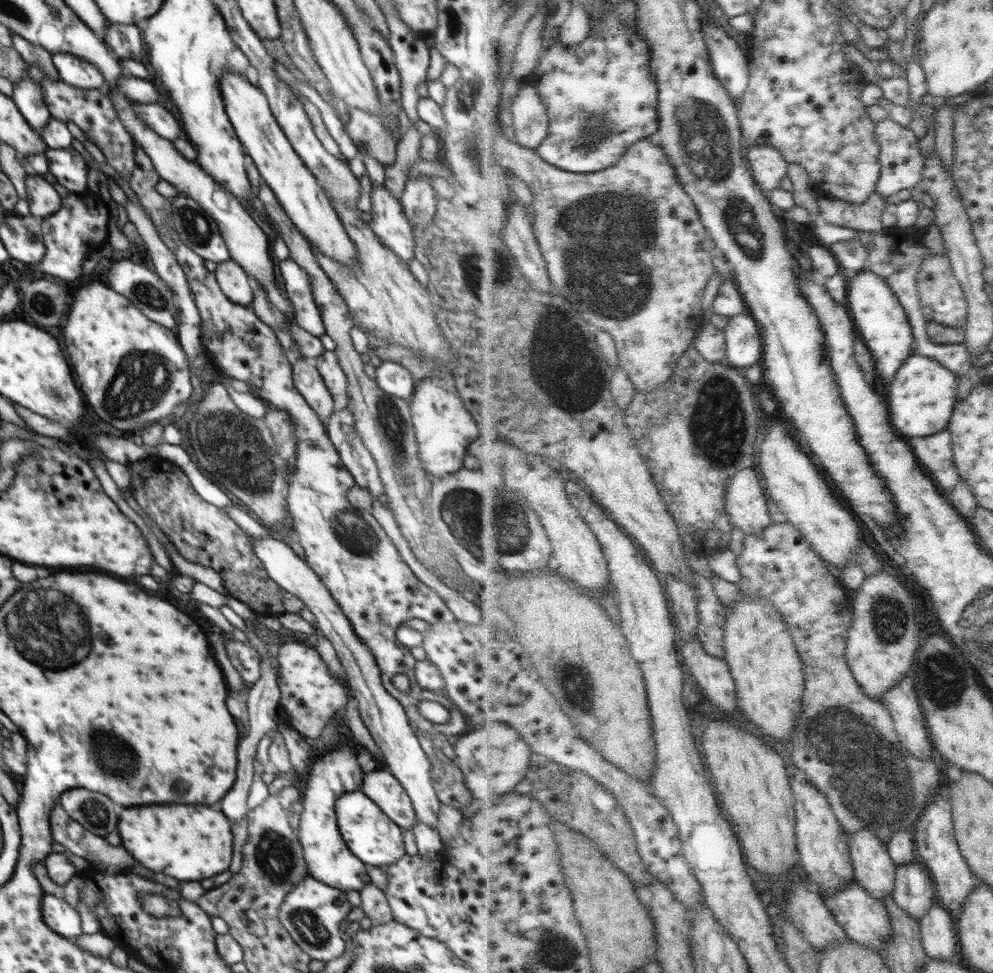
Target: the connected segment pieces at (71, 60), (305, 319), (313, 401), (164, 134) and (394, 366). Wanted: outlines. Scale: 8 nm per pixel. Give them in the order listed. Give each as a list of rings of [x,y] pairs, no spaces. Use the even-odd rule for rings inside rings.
[[[70,53],[51,55],[54,68],[62,81],[79,89],[101,89],[106,86],[105,79],[94,64]]]
[[[289,258],[280,262],[278,270],[280,270],[286,296],[290,299],[289,302],[292,304],[295,320],[300,329],[316,337],[324,335],[323,318],[314,301],[310,279],[306,272]]]
[[[292,359],[293,381],[298,392],[306,400],[306,403],[324,421],[332,416],[332,411],[337,407],[337,399],[330,395],[324,380],[316,367],[301,359]]]
[[[133,101],[133,111],[150,130],[166,140],[184,136],[178,118],[159,103],[142,104]]]
[[[382,361],[375,372],[376,384],[388,394],[409,402],[415,391],[414,379],[410,371],[400,363]]]

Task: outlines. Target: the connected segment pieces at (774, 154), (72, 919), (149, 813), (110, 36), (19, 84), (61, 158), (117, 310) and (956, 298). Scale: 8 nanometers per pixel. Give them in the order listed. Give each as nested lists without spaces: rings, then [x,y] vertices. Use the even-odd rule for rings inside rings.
[[[772,145],[755,146],[750,149],[750,162],[753,162],[758,182],[762,183],[762,188],[770,196],[783,186],[788,174],[789,161],[778,147]]]
[[[45,894],[41,900],[41,911],[46,926],[56,934],[69,939],[82,934],[78,911],[64,899]]]
[[[162,804],[126,808],[118,828],[124,848],[152,872],[168,874],[176,881],[202,881],[224,872],[232,860],[230,822],[222,812],[202,804]]]
[[[109,23],[104,42],[120,59],[130,59],[146,66],[150,62],[145,39],[135,24]]]
[[[24,72],[22,78],[13,82],[11,99],[37,133],[41,132],[52,117],[48,105],[45,103],[40,81],[30,78],[27,72]]]
[[[74,147],[65,149],[50,149],[45,152],[48,159],[49,172],[52,173],[58,184],[62,184],[72,193],[87,193],[89,167],[80,153]]]
[[[96,282],[78,290],[66,318],[62,345],[86,400],[102,420],[120,430],[164,420],[192,394],[191,362],[176,333],[148,320],[107,285]]]
[[[930,253],[924,262],[921,277],[918,278],[922,290],[922,307],[928,318],[938,324],[958,329],[966,325],[968,311],[967,301],[947,255]]]

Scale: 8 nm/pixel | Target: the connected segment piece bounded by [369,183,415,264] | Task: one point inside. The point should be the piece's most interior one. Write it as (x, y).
(390, 224)

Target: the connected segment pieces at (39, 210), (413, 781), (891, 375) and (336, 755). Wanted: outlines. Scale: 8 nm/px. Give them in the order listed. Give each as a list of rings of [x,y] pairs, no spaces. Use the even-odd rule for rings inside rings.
[[[36,172],[33,175],[27,175],[25,186],[26,200],[32,216],[41,219],[60,210],[63,198],[43,175],[38,175]]]
[[[274,536],[249,537],[253,542],[252,550],[262,561],[269,577],[284,590],[302,600],[307,609],[315,616],[318,634],[324,635],[334,646],[346,673],[351,693],[358,701],[360,716],[383,754],[390,774],[398,780],[398,783],[411,798],[417,822],[437,829],[441,802],[432,783],[431,762],[422,750],[416,733],[410,726],[409,716],[406,714],[402,703],[384,688],[381,672],[372,651],[355,633],[350,619],[342,612],[338,603],[333,600],[330,589],[310,568],[306,560],[300,558],[290,546],[286,546],[285,542],[279,538],[274,538]]]
[[[872,270],[860,272],[860,276],[850,286],[851,315],[856,322],[862,337],[869,344],[874,358],[878,361],[878,372],[886,382],[894,382],[901,368],[915,354],[913,323],[901,299],[895,294],[893,287],[880,274]]]
[[[342,741],[335,750],[325,751],[315,756],[310,765],[308,776],[299,782],[303,812],[300,816],[299,841],[303,848],[303,857],[309,876],[319,883],[331,888],[360,892],[366,884],[371,883],[369,866],[365,865],[349,848],[341,837],[336,822],[334,803],[345,793],[361,791],[363,773],[354,747]]]

